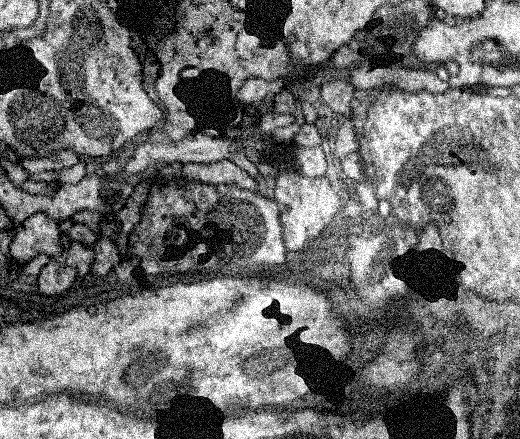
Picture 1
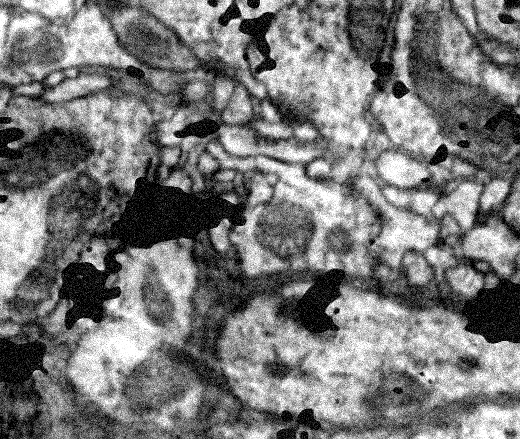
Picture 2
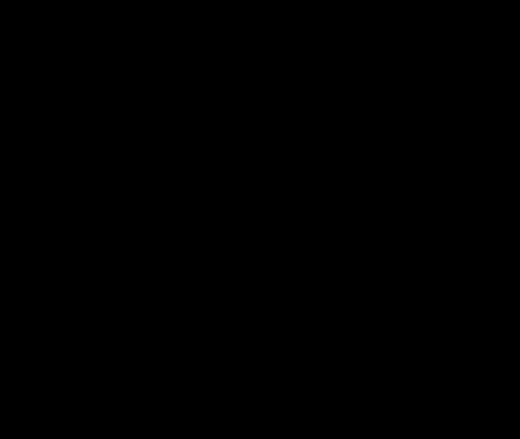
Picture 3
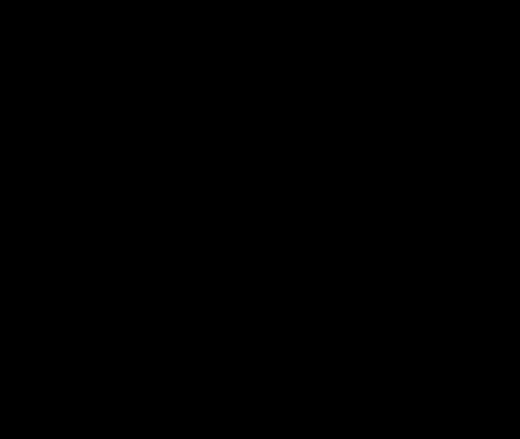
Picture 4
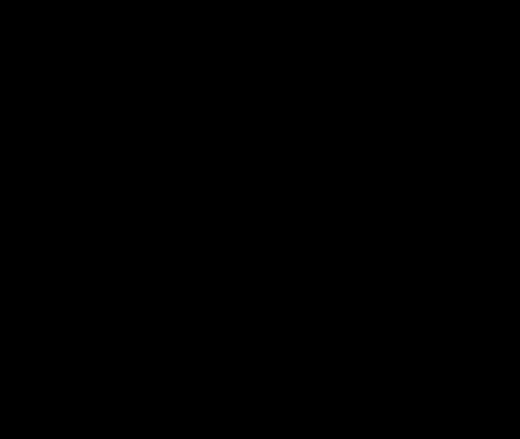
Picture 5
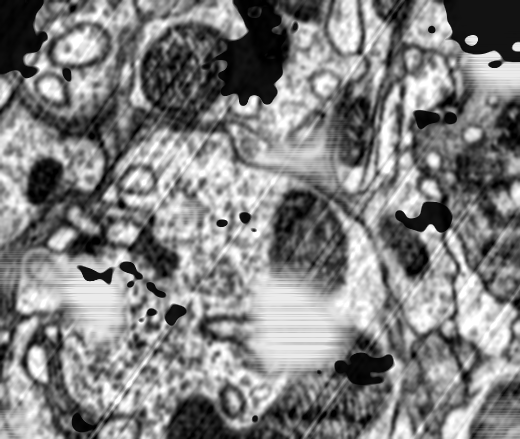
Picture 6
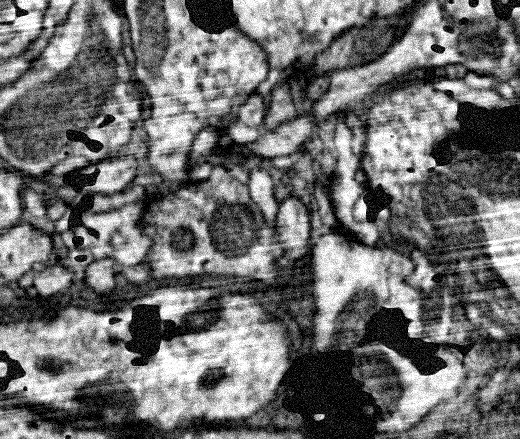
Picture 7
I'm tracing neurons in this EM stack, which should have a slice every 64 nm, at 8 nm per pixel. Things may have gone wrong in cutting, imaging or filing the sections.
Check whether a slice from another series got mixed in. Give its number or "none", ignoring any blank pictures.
6

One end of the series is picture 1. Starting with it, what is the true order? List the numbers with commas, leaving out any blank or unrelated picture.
1, 2, 7

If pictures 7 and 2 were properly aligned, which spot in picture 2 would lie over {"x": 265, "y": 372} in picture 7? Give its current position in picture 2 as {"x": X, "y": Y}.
{"x": 254, "y": 372}

